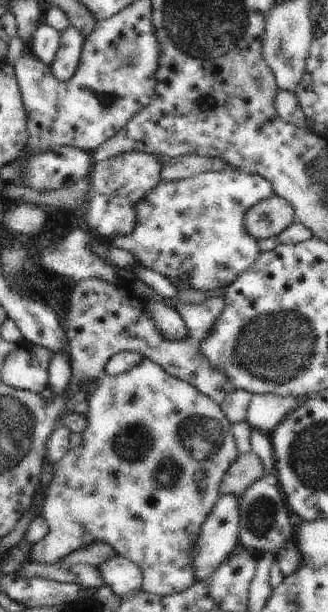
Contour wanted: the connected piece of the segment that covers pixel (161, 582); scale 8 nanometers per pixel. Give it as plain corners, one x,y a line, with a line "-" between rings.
145,357
140,364
134,366
133,370
128,370
128,372
117,376
103,373
94,384
96,384
96,390
87,401
89,406
86,413
88,426
82,432
82,442
80,442
80,446
71,448
68,454
54,466
54,474
52,474
52,480
41,510
42,517
49,525
49,532
42,541
31,546
29,560
34,563
59,566
62,564
62,558
66,558
82,546
88,546
92,542
106,542
118,555
128,558
142,570
142,591
159,596
183,592
196,582
194,556
192,556
194,544
200,536
202,526
208,520
209,513
212,512
216,506
215,503
221,497
220,482
222,482
222,478
226,475
228,468
239,458
231,423
214,400
199,392
192,384
168,375
156,362

